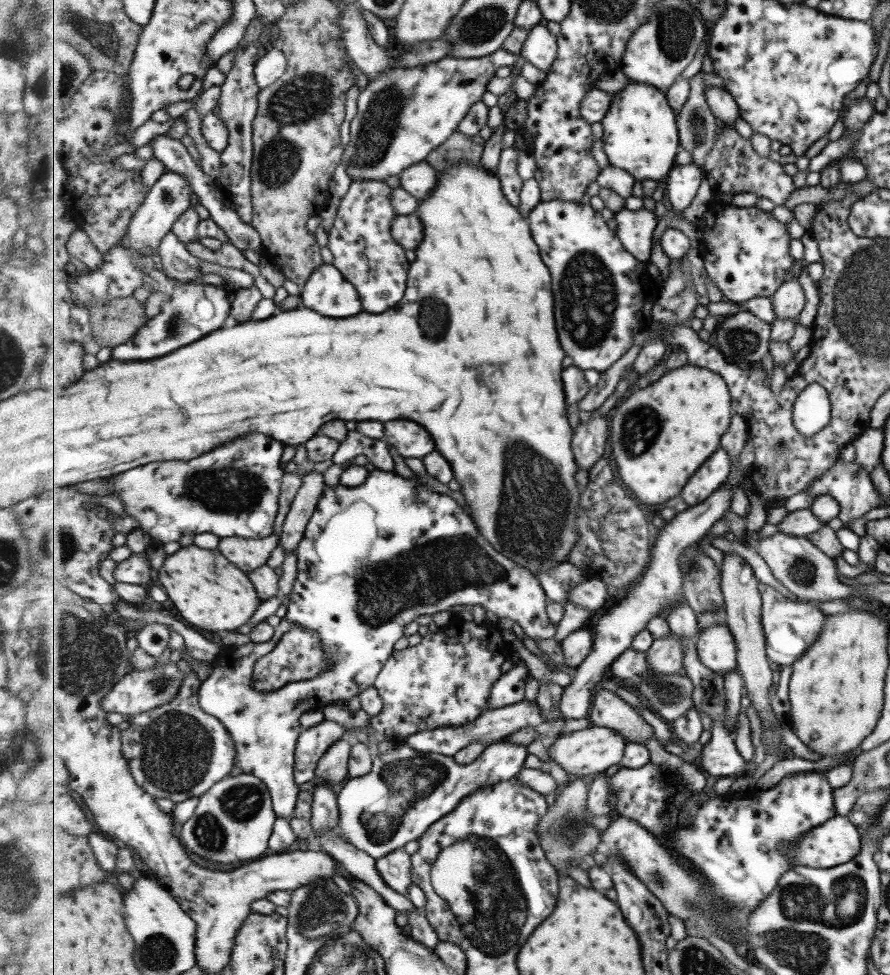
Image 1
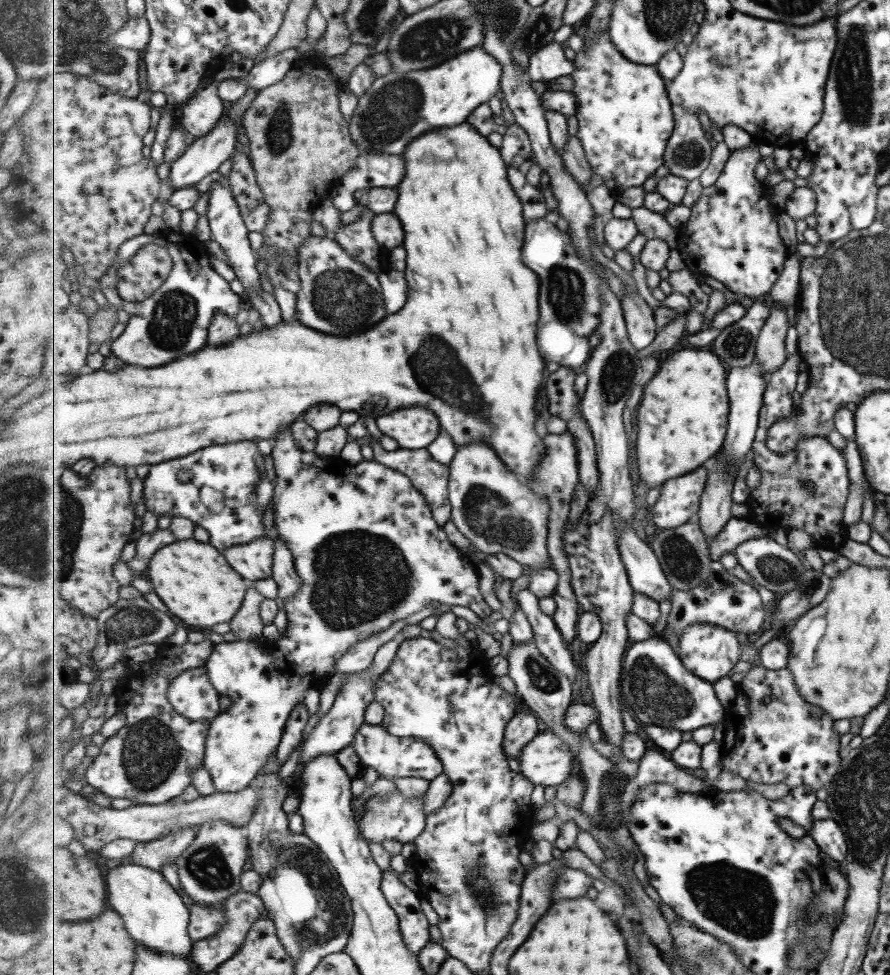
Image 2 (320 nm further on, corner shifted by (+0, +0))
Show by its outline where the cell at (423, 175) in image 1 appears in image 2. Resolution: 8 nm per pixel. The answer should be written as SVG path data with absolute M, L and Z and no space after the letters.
M363 151L353 167L336 188L334 205L341 212L351 210L357 203L355 192L374 187L397 189L405 178L405 159L401 155Z

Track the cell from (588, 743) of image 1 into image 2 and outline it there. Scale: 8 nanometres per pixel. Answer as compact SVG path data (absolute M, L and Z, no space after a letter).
M539 733L520 750L520 772L533 784L559 786L569 776L580 775L577 752L556 733Z

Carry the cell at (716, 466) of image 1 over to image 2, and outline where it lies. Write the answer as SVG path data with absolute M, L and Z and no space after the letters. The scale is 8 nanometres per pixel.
M704 465L661 486L658 500L651 506L652 520L658 531L675 529L696 519L707 479L708 467Z

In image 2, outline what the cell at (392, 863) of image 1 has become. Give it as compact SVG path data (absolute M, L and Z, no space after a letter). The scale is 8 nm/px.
M384 871L382 891L398 912L402 935L410 951L419 955L431 941L430 920L422 909L423 898L399 880L399 873Z

